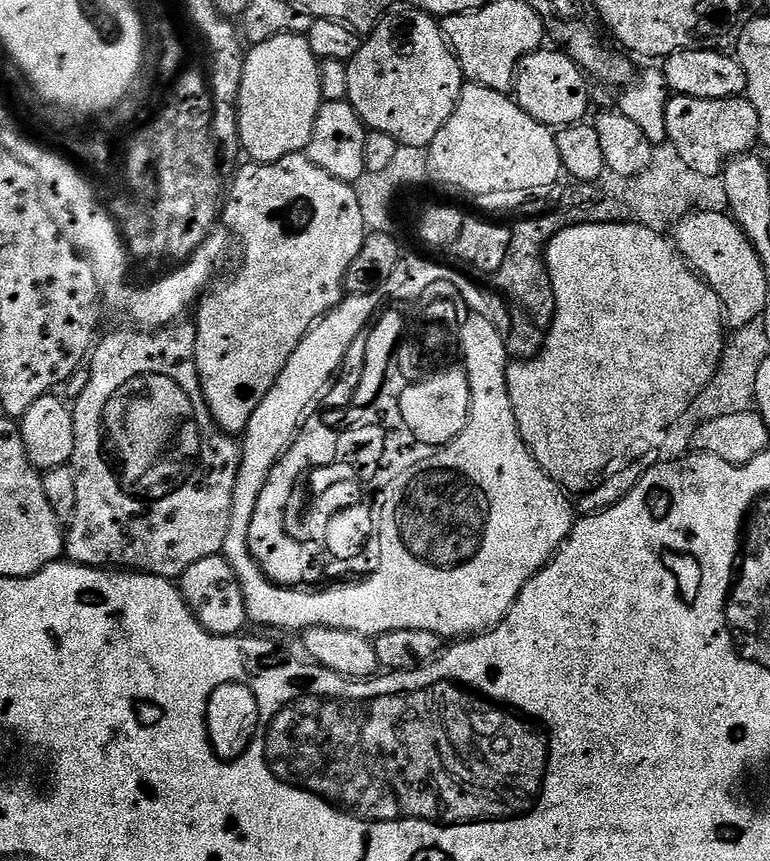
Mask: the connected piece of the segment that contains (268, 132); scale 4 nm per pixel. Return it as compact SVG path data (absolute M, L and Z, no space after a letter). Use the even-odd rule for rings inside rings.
M288 32L251 45L247 52L239 73L238 111L243 155L257 164L269 164L303 153L310 142L322 103L320 61L314 50L310 50L307 35Z

